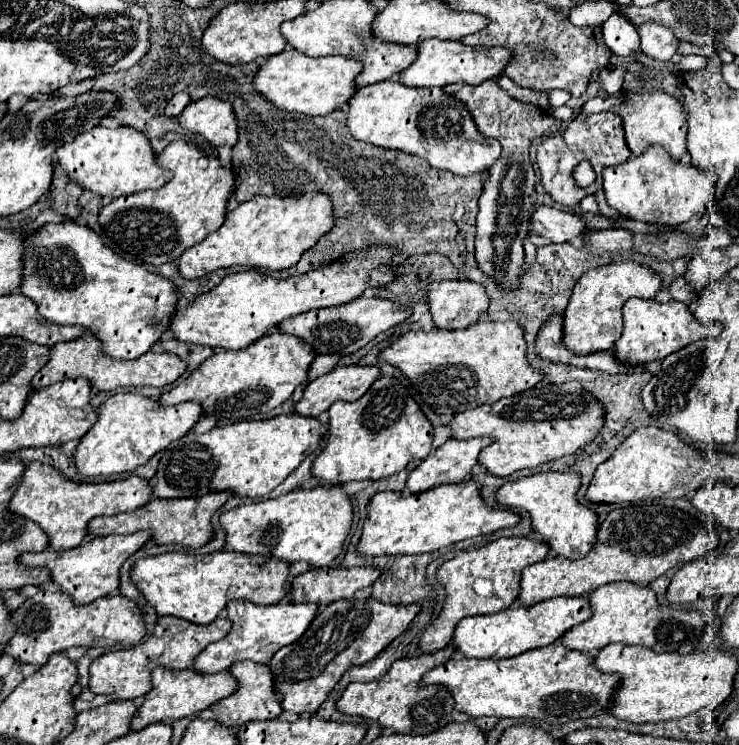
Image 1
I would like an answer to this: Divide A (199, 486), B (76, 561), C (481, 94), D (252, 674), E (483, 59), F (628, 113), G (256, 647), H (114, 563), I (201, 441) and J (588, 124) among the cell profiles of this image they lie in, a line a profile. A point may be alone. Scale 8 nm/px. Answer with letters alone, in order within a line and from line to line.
A I
B H
C
D
E
F
G
J

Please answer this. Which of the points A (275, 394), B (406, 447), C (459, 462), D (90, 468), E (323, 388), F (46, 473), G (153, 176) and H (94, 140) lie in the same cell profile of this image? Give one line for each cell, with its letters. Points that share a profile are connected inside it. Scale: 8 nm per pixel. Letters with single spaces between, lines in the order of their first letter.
A
B
C
D
E
F
G H

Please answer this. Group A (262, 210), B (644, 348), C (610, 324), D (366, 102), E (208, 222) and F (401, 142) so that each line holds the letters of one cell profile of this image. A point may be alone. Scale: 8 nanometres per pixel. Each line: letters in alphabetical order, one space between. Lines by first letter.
A
B
C
D F
E

